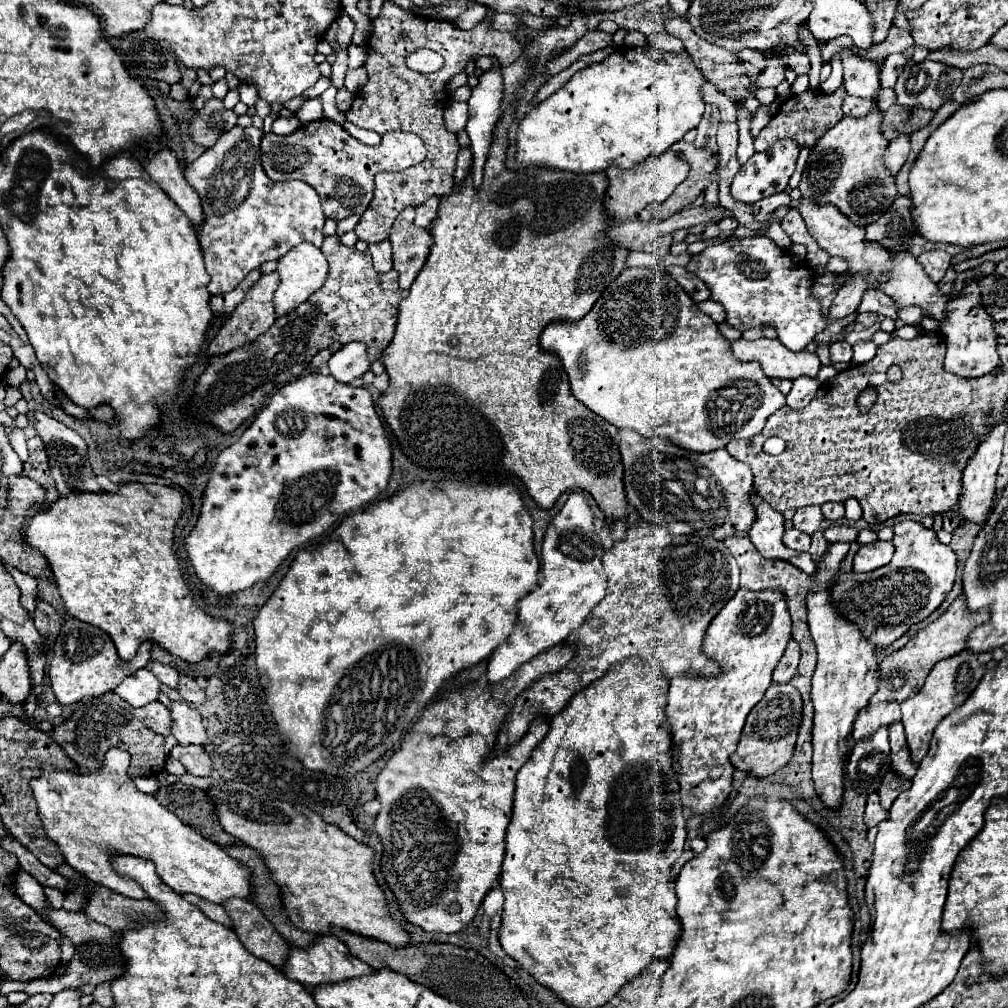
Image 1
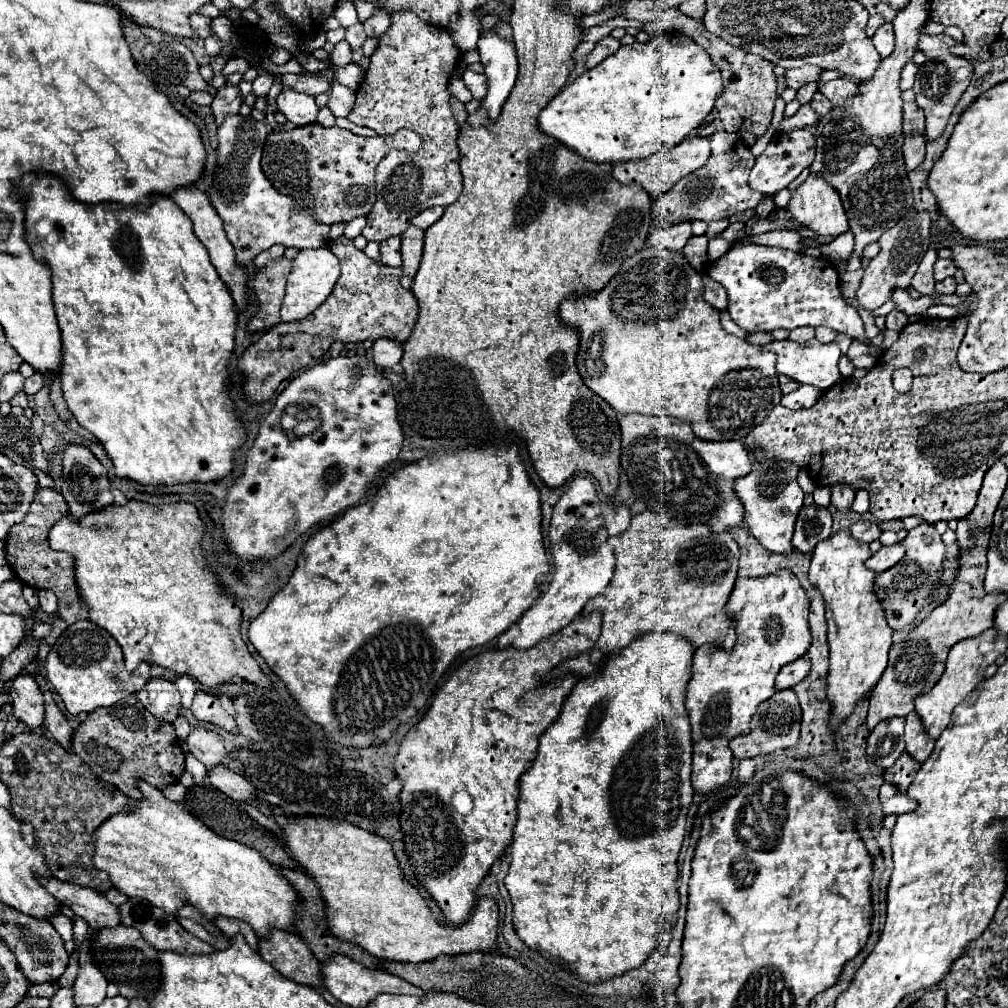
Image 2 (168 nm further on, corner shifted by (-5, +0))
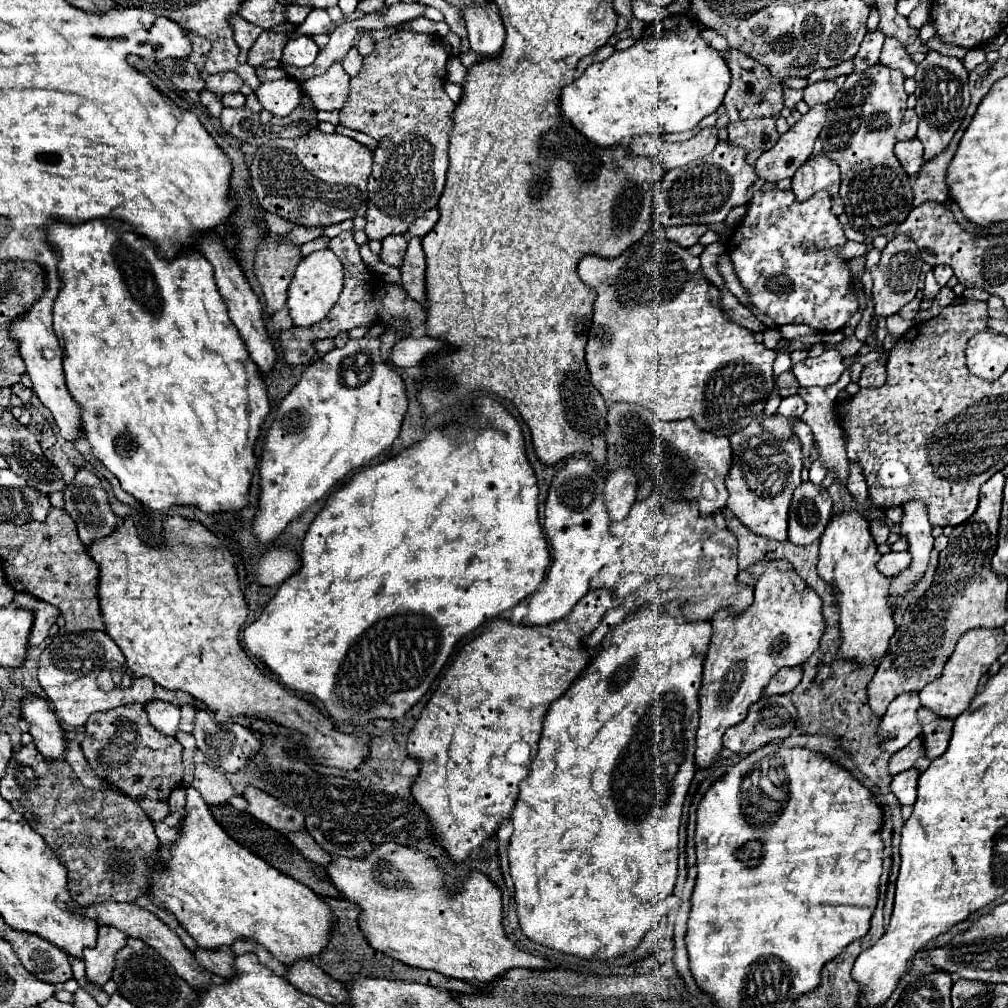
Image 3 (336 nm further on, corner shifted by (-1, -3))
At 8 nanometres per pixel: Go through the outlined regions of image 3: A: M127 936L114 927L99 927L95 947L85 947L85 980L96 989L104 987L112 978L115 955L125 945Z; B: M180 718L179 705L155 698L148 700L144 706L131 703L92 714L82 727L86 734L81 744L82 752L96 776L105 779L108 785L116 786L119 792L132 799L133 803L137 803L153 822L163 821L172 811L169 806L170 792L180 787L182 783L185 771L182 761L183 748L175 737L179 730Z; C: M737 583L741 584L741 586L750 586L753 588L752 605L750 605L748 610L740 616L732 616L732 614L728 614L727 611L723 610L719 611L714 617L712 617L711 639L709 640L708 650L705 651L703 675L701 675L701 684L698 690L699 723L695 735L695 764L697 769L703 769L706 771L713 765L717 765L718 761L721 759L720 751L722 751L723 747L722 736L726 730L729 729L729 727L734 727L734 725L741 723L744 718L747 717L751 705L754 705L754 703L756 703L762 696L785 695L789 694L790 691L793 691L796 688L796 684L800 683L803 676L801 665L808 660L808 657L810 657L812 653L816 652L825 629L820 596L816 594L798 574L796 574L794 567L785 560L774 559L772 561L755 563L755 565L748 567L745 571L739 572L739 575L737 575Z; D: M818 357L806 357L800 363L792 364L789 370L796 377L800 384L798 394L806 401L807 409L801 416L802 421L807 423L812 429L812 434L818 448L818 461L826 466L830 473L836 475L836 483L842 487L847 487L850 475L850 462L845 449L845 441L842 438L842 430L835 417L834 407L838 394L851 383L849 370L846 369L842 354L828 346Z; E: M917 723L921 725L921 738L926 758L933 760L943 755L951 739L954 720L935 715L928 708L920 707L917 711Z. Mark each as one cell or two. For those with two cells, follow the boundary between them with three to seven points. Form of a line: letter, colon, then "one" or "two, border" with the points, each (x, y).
A: one
B: two, border (143, 706), (148, 721), (156, 729), (174, 736)
C: two, border (800, 666), (797, 664), (783, 667), (767, 683), (763, 695)
D: two, border (845, 368), (839, 379), (832, 385), (815, 385), (800, 388)
E: one

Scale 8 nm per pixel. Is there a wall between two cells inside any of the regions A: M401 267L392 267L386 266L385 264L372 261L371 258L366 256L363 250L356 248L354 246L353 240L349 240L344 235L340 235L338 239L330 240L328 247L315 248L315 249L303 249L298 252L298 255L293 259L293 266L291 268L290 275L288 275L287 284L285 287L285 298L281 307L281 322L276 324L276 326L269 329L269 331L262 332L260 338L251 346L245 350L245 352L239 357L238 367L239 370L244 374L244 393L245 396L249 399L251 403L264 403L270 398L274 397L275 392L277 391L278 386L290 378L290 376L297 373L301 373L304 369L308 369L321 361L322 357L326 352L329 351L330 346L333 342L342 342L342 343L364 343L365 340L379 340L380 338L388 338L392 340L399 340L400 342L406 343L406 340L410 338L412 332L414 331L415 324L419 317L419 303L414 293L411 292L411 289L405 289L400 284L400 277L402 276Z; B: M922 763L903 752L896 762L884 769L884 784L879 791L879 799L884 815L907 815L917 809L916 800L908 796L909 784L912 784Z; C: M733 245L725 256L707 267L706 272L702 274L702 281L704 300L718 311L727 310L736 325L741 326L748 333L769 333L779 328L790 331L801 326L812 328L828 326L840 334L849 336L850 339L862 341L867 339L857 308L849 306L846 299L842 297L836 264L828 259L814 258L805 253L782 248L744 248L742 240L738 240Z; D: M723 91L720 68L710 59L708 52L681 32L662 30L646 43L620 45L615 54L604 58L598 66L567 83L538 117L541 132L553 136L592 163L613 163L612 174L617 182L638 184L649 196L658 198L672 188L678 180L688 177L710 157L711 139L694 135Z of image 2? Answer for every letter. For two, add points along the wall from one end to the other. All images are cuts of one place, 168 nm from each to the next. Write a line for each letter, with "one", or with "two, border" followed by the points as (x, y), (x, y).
A: two, border (326, 247), (340, 265), (340, 273), (331, 292), (307, 316), (296, 321), (281, 321)
B: two, border (885, 782), (893, 783), (906, 793)
C: two, border (704, 273), (708, 274), (723, 287), (727, 297), (727, 309)
D: two, border (692, 134), (689, 134), (674, 147), (666, 151), (654, 151), (643, 158), (613, 163)

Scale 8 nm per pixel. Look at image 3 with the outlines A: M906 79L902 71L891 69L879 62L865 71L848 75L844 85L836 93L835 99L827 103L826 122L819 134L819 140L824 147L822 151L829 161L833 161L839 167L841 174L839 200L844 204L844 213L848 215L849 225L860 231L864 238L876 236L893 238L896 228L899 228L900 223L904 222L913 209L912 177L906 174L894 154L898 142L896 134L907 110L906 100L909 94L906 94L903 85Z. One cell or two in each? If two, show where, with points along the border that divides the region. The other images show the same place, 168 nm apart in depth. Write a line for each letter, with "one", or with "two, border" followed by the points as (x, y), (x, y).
A: one

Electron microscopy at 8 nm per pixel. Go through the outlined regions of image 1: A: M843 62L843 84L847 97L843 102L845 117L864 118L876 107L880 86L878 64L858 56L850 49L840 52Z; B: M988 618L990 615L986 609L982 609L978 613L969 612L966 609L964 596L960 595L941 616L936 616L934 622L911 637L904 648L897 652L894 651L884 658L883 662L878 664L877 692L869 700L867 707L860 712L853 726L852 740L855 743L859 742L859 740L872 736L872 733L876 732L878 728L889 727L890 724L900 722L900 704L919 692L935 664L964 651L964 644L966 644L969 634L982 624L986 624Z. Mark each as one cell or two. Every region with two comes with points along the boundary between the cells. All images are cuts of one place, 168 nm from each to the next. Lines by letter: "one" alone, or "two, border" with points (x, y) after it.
A: two, border (847, 95), (861, 97), (875, 99)
B: one

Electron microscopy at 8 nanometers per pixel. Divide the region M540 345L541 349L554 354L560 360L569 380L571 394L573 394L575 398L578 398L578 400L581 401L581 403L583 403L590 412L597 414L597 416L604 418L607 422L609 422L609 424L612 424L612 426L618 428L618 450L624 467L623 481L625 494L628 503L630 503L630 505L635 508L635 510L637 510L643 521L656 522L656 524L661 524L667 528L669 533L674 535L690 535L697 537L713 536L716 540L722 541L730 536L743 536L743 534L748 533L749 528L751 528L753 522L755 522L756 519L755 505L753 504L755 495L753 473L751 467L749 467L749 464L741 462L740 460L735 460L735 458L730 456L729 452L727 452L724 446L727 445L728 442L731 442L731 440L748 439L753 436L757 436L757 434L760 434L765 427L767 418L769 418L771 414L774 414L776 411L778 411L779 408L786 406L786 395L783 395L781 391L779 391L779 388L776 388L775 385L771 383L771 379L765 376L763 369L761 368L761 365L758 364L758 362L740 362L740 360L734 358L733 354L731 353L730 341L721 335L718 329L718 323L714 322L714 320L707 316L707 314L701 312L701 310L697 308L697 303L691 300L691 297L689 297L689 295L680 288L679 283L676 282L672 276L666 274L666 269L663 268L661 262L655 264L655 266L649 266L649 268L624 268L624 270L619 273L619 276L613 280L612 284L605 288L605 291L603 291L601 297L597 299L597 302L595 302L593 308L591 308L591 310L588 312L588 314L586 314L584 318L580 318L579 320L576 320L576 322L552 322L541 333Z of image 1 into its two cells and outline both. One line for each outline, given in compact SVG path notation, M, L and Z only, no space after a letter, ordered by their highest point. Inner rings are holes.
M661 262L649 268L624 268L612 284L605 288L601 297L597 299L584 318L576 322L552 322L541 333L540 345L541 349L554 354L560 360L569 380L571 394L578 398L590 412L604 418L615 428L634 430L645 438L663 437L670 440L671 444L684 448L688 452L709 453L723 448L731 440L757 436L763 431L767 418L779 408L786 406L786 395L783 395L779 388L771 383L771 379L765 376L761 365L758 362L740 362L734 358L730 341L721 335L718 323L697 308L697 303L680 288L679 283L666 274L666 269L663 268Z
M618 429L618 450L624 467L623 481L628 503L637 510L643 521L661 524L674 535L713 536L722 541L730 536L747 534L755 522L751 467L731 457L725 447L709 453L688 452L663 437L645 438L634 430Z

